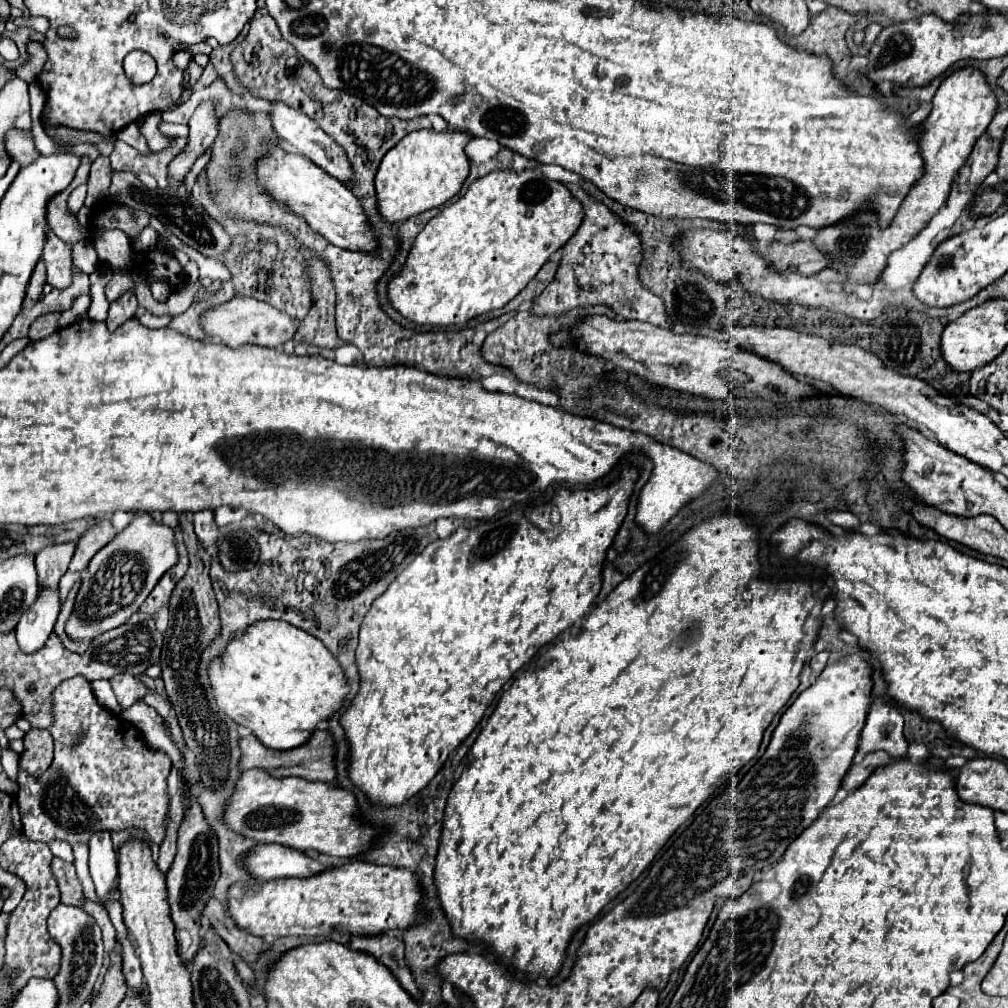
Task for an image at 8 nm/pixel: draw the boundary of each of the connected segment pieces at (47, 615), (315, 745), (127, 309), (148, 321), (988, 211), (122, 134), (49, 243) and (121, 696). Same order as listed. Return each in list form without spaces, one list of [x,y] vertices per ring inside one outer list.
[[[46,589],[38,595],[38,601],[22,615],[16,627],[18,647],[26,653],[42,649],[42,643],[50,637],[56,617],[60,613],[58,589]]]
[[[316,729],[310,739],[294,749],[288,751],[274,751],[264,747],[254,735],[246,735],[242,739],[238,739],[238,747],[240,747],[240,769],[264,769],[268,771],[272,777],[302,777],[306,781],[322,781],[322,783],[334,783],[336,773],[334,773],[334,747],[332,747],[332,737],[328,735],[326,729]]]
[[[132,291],[122,293],[116,301],[110,303],[110,311],[108,311],[108,319],[106,319],[108,329],[114,331],[114,327],[118,327],[124,321],[128,321],[130,317],[134,317],[136,315],[136,309],[138,309],[136,295]]]
[[[142,313],[138,315],[140,323],[144,323],[146,327],[166,327],[170,323],[170,317],[164,315],[164,317],[154,317],[152,313]]]
[[[980,191],[978,193],[978,199],[972,207],[972,213],[974,215],[994,215],[998,213],[998,209],[1004,205],[1004,195],[1000,191]]]
[[[132,123],[132,125],[126,125],[122,131],[118,131],[116,133],[116,137],[118,139],[122,139],[122,141],[126,141],[126,143],[130,143],[132,147],[136,147],[136,149],[144,149],[144,153],[146,151],[150,151],[148,149],[148,145],[146,145],[146,141],[142,139],[142,135],[138,133],[138,125],[136,123]]]
[[[52,231],[46,233],[42,261],[46,263],[48,283],[52,287],[68,287],[72,283],[72,259],[70,259],[70,245],[58,239]]]
[[[116,675],[114,679],[108,679],[108,681],[110,681],[114,695],[116,695],[122,709],[132,707],[140,695],[142,697],[146,695],[144,683],[138,683],[138,679],[134,679],[132,675]]]

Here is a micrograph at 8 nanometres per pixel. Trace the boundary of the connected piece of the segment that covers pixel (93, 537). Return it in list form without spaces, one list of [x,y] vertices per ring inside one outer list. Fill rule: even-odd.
[[[102,519],[92,529],[88,529],[76,545],[76,553],[72,557],[70,571],[84,573],[84,567],[86,567],[86,563],[90,563],[92,555],[96,555],[100,551],[100,547],[110,543],[110,539],[114,539],[114,535],[116,535],[116,531],[108,519]]]

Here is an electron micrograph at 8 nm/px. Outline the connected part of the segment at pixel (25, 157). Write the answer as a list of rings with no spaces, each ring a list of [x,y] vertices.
[[[10,131],[6,135],[6,151],[10,151],[10,159],[18,161],[20,167],[30,165],[34,159],[40,157],[40,151],[34,147],[34,135],[30,131]]]

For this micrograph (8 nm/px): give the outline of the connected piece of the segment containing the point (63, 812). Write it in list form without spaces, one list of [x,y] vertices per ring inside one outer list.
[[[82,675],[68,679],[58,685],[54,691],[54,723],[50,727],[54,737],[54,763],[50,769],[34,779],[18,771],[18,803],[24,823],[24,835],[28,839],[50,843],[50,841],[68,841],[70,845],[82,843],[88,845],[92,835],[98,831],[126,831],[126,829],[146,829],[152,843],[162,843],[166,829],[166,777],[170,773],[172,761],[162,751],[152,751],[146,747],[136,729],[120,717],[114,717],[110,711],[100,707],[96,701],[90,681]]]

